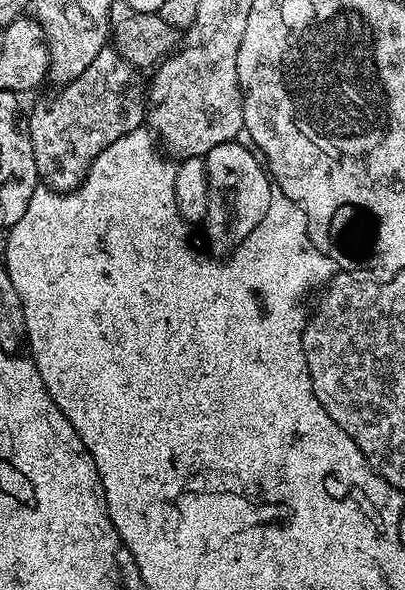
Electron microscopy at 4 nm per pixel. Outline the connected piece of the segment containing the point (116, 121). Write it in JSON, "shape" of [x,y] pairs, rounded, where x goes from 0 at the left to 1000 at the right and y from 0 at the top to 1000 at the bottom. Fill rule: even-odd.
{"shape":[[[264,76],[247,90],[240,90],[237,100],[227,103],[207,124],[188,131],[170,141],[151,142],[126,161],[114,161],[106,168],[94,168],[84,175],[84,183],[74,188],[74,202],[69,195],[69,220],[74,237],[79,239],[79,259],[89,266],[89,286],[94,288],[94,302],[116,317],[128,317],[138,324],[178,324],[202,310],[202,303],[217,293],[217,286],[227,280],[227,273],[237,273],[237,266],[247,266],[247,259],[257,253],[267,253],[267,246],[277,246],[277,239],[286,239],[306,225],[326,225],[326,219],[353,214],[356,203],[365,195],[365,183],[356,166],[356,134],[348,134],[343,115],[328,114],[291,85],[279,78]]]}

